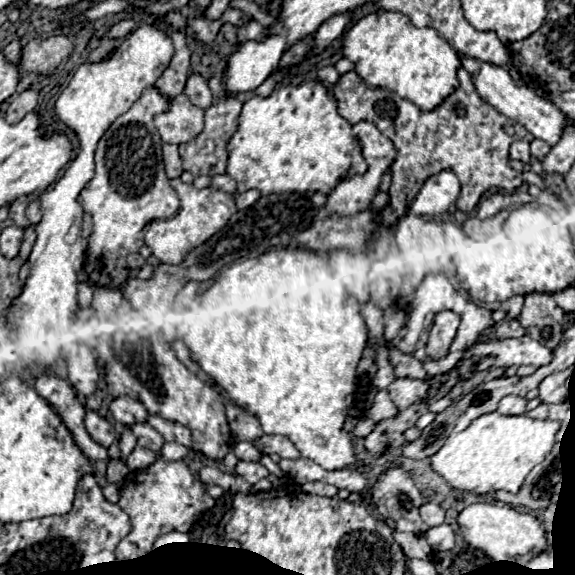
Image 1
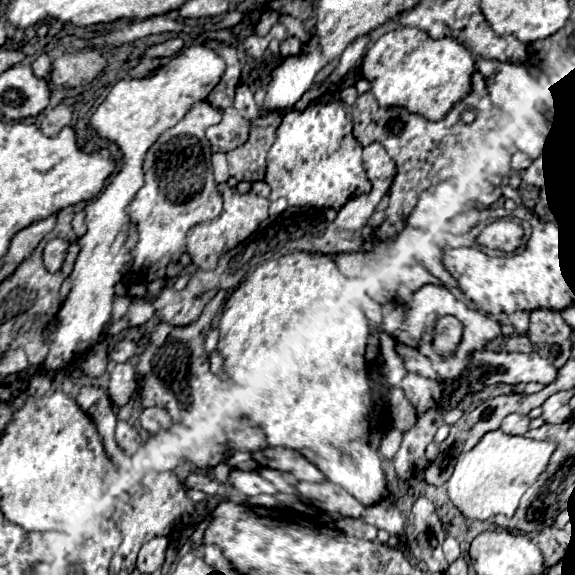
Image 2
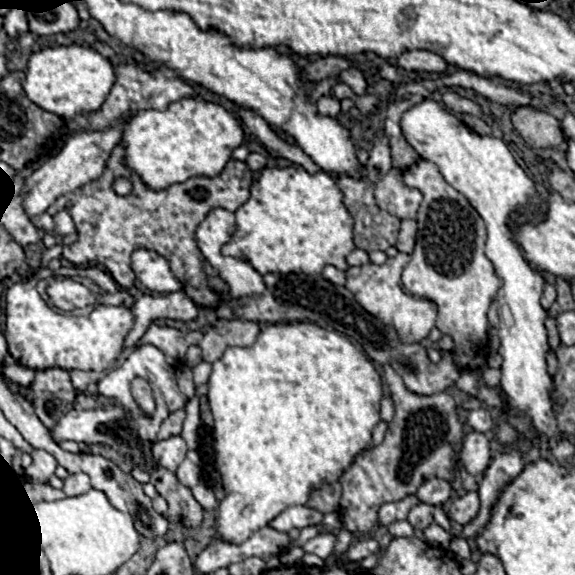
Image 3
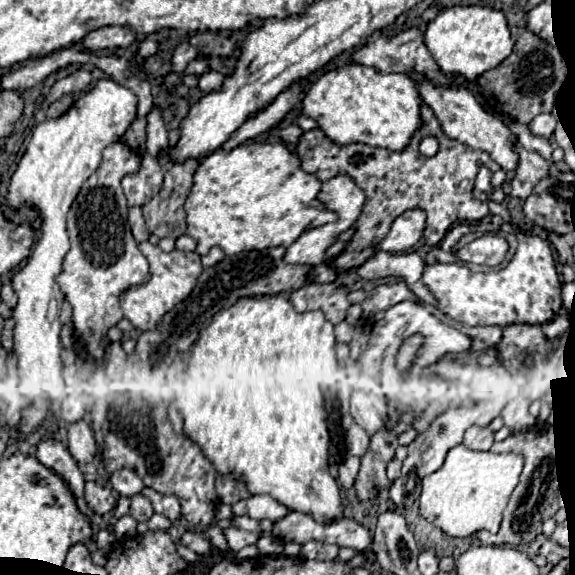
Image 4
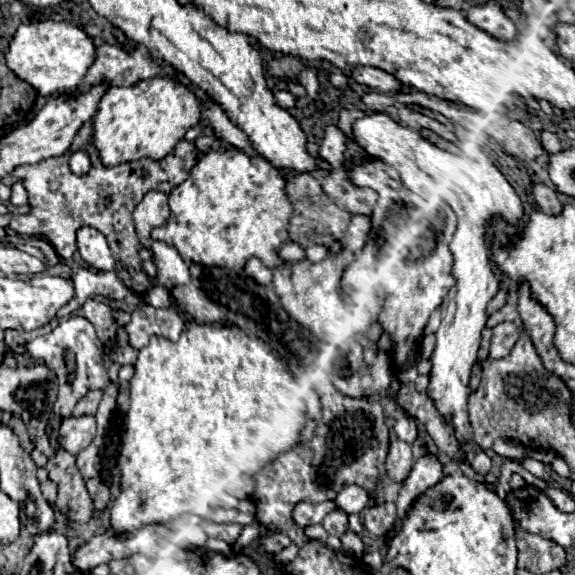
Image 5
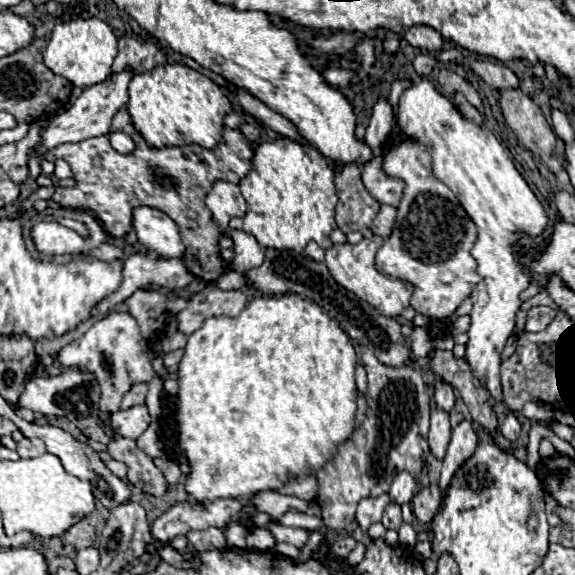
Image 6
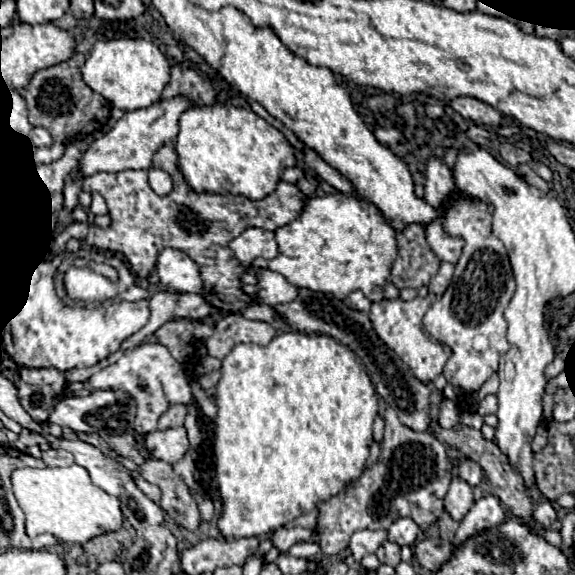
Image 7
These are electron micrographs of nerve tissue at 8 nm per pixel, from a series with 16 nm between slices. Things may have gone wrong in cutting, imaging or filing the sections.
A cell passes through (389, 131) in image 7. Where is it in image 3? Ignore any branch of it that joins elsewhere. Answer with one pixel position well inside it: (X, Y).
(329, 106)

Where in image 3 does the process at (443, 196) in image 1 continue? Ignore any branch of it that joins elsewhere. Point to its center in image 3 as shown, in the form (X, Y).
(153, 271)

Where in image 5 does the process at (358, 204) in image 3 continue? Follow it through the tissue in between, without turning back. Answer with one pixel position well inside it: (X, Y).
(318, 222)

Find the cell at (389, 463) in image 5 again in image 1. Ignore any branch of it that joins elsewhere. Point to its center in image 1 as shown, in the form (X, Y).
(82, 368)

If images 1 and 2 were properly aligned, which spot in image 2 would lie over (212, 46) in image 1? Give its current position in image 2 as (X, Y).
(261, 62)

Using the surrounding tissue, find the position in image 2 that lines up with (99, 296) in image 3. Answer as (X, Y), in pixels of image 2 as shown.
(471, 239)

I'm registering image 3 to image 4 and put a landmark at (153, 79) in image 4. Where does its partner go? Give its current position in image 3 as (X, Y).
(383, 102)

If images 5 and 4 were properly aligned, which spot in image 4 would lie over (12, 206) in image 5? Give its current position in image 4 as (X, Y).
(487, 192)

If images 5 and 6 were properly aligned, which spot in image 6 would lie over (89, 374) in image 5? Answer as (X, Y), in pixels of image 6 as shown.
(129, 371)

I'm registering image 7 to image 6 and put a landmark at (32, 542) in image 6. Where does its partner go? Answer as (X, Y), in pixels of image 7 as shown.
(54, 546)

